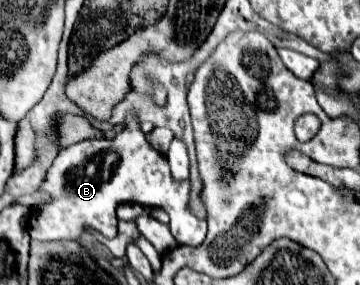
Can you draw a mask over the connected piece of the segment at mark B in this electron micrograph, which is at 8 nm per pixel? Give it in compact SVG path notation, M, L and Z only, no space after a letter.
M132 111L126 115L122 131L112 139L86 139L66 147L50 167L42 189L52 195L52 203L36 207L32 213L30 237L36 241L78 239L86 227L114 237L116 207L122 203L164 209L170 215L170 231L178 245L198 247L208 231L206 219L198 219L190 211L190 181L172 179L168 159L148 145Z

